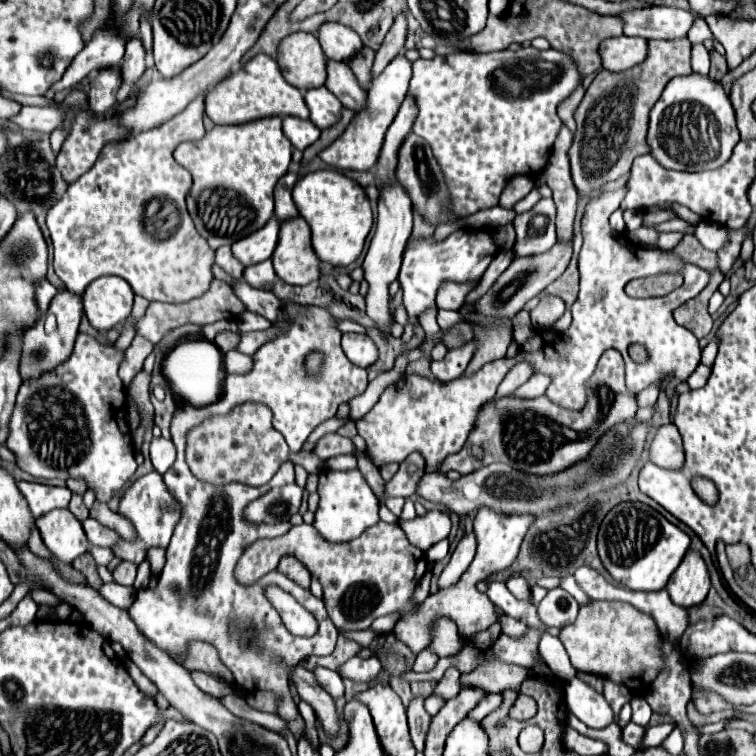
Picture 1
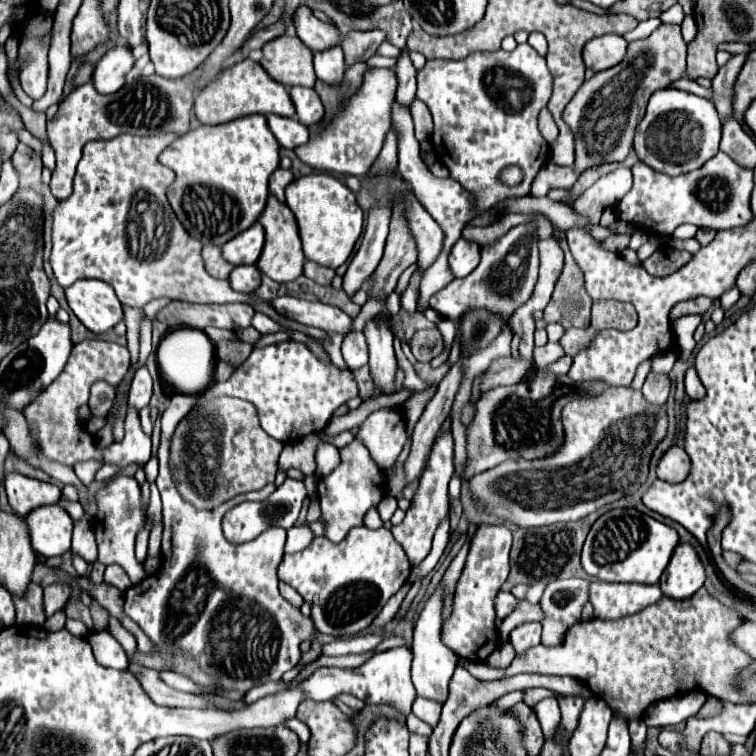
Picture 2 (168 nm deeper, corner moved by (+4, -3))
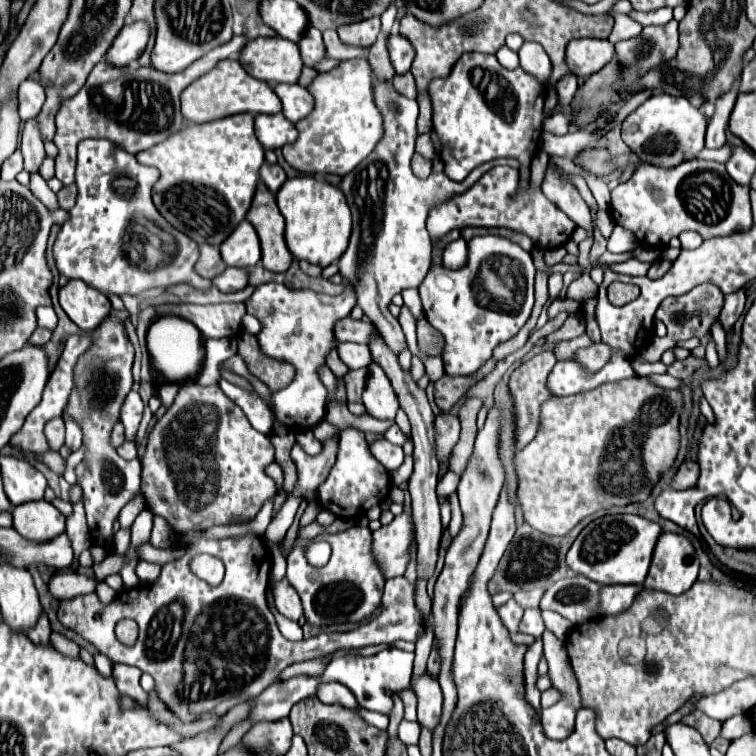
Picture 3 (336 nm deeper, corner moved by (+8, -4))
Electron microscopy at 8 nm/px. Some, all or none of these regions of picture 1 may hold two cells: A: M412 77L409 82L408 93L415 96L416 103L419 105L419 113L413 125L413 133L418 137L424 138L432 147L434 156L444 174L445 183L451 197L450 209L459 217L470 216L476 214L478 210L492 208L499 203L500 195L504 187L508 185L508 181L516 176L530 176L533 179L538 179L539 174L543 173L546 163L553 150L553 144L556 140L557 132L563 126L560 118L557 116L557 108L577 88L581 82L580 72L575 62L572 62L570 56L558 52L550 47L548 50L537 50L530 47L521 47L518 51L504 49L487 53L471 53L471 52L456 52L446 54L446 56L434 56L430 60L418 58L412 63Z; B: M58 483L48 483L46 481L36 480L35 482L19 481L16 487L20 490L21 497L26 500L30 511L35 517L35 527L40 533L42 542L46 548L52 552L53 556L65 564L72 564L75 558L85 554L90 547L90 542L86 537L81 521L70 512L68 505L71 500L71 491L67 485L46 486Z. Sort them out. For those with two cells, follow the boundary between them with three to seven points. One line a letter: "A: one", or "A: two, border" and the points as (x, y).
A: one
B: two, border (67, 509), (52, 509), (35, 519)

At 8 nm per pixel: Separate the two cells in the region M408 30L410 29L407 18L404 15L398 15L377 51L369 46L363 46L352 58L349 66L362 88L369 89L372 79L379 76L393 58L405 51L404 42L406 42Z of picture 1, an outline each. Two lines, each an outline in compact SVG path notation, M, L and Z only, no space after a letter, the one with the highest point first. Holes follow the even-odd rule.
M398 15L394 24L386 33L383 44L375 51L375 60L371 69L372 79L379 76L386 66L392 62L393 58L405 51L404 42L406 42L408 30L410 29L407 18L404 15Z
M363 46L360 52L352 58L349 66L352 69L353 76L356 76L358 82L365 90L369 89L372 81L371 69L375 60L375 51L369 46Z

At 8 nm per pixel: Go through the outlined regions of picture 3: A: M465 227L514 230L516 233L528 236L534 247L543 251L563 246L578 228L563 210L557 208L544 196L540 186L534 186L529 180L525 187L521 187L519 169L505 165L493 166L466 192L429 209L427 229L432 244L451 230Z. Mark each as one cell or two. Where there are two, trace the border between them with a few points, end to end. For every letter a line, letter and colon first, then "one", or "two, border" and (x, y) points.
A: one

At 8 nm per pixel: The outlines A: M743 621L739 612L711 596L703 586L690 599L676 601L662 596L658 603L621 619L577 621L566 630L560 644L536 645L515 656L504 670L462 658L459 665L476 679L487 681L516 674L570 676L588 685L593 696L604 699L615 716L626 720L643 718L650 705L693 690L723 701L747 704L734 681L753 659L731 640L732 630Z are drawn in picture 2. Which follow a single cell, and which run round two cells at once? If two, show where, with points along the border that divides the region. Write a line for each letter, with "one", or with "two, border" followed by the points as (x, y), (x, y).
A: one

